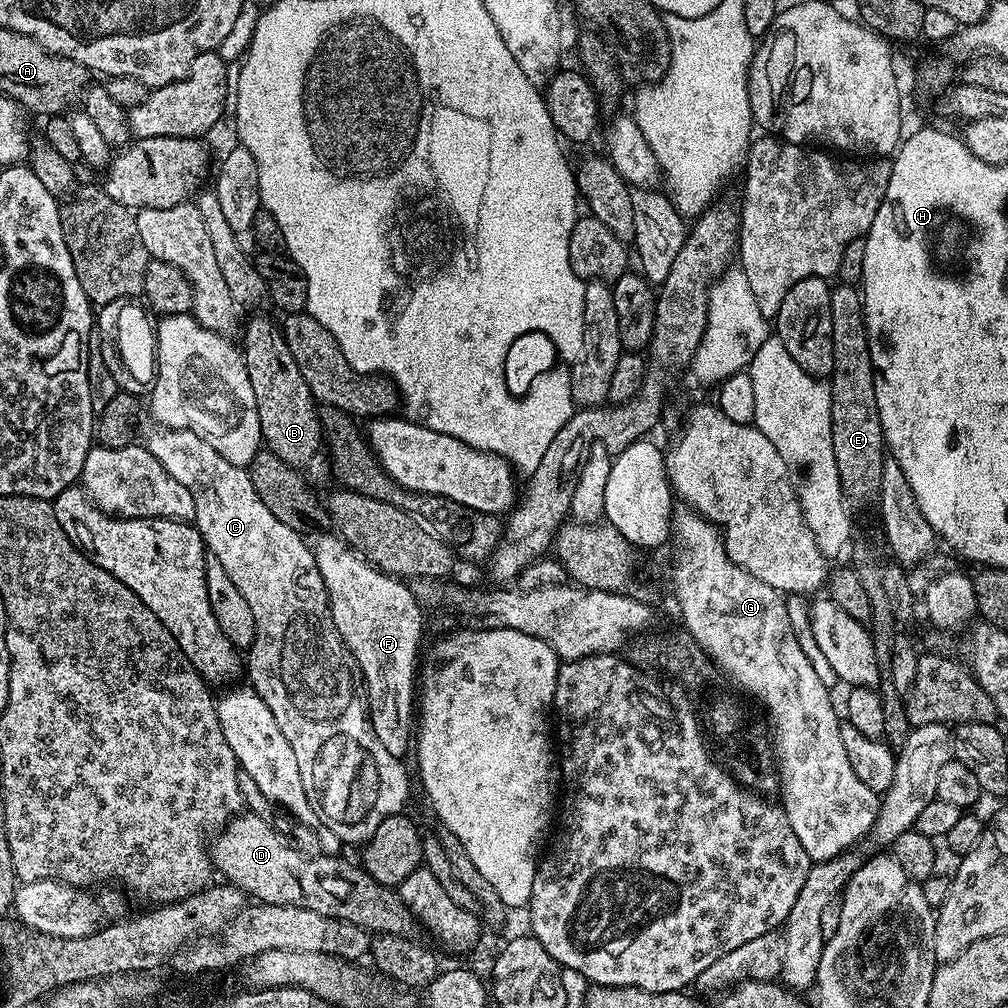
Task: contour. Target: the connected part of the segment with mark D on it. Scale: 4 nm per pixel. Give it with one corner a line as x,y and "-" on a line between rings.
245,811
229,820
225,828
215,833
210,844
210,855
215,869
224,875
223,879
232,887
240,889
253,901
278,906
298,906
302,910
314,910
314,914
326,914
330,918
338,918
342,922
350,922
364,929
369,934
398,934
411,937
414,917
410,909
404,905
396,888
387,888
385,884
374,882
370,874
364,871
359,863
351,864
343,860
343,855
306,856
299,847
288,844
289,837
272,827
269,820
255,812

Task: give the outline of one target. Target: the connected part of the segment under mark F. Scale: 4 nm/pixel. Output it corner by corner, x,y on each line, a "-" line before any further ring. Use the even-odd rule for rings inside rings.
320,534
315,541
311,541
310,547
312,554
316,559
316,565
318,570
322,574
322,582
326,586
328,591
328,605
330,606
330,614
332,615
332,621
334,626
338,630
338,634
342,638
342,642
352,652
352,657
358,662
360,672
364,675
364,689
368,692
368,719
372,722
372,729
374,734
378,738
378,742
382,742
382,746
386,746
386,750
390,750
390,754
399,756
401,758
407,757
407,752
410,752
410,741
414,736
414,697
418,692
418,656
416,660
416,651
420,648
420,635
424,632
424,616
422,611
422,605
416,598
415,592
403,579
390,576
387,572
381,572
379,568
369,564
367,559
357,549
349,546
346,541
341,540
339,535
331,534
332,536
324,536
328,534

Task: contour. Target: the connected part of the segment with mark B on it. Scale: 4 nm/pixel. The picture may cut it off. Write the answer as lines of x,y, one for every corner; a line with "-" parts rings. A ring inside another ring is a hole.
252,316
244,328
244,344
242,343
246,374
250,378
250,387
254,390
254,398
258,402
258,422
260,435
267,451
278,454
282,462
286,462
297,472
303,474
313,485
319,486
330,480
330,457
324,442
322,421
318,415
318,401
310,394
310,386
306,386
306,378
302,378
302,370
298,370
298,362
294,362
294,354
290,354
290,346
286,346
286,338
281,325
276,324
268,316

